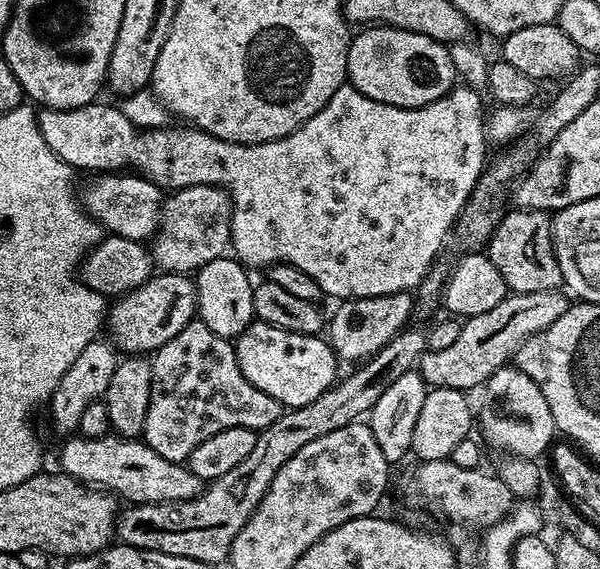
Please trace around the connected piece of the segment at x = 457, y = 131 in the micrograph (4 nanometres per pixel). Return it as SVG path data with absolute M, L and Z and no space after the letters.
M346 82L339 86L339 90L335 90L335 94L331 94L331 98L327 102L327 106L323 106L323 110L319 110L311 118L307 118L307 122L303 122L291 134L287 134L278 140L271 142L263 142L262 144L236 144L235 142L227 142L215 138L211 134L202 132L201 129L192 126L180 126L181 128L169 128L170 126L162 126L159 128L139 128L136 124L131 123L125 117L124 111L120 107L112 108L109 104L101 104L102 102L94 102L87 106L79 106L71 110L59 110L58 108L41 108L37 112L37 125L43 134L43 142L47 142L47 146L51 146L53 153L58 156L63 162L67 162L74 170L81 170L86 168L89 174L117 174L122 170L132 170L134 173L140 174L145 179L150 180L152 184L157 185L162 190L176 190L179 188L186 188L187 186L195 186L196 184L216 184L225 189L229 194L230 200L233 201L233 217L231 218L231 238L229 239L231 245L231 252L236 259L240 260L245 265L246 269L254 270L253 268L262 268L268 270L275 264L290 264L295 266L295 270L303 270L303 274L307 274L310 278L315 278L315 282L319 282L322 293L326 297L334 296L334 301L340 302L343 300L354 300L355 298L379 298L385 294L399 294L400 292L413 292L421 287L421 283L425 281L425 276L431 271L432 268L438 263L437 255L441 252L441 247L445 244L445 239L449 236L449 231L454 231L455 225L461 215L461 211L465 209L465 203L468 202L470 194L473 192L474 186L477 184L477 179L481 177L481 173L487 167L487 156L485 160L485 148L487 149L487 141L485 139L485 122L487 119L487 108L484 108L483 97L475 94L475 90L466 88L464 86L455 86L443 98L439 98L435 102L431 102L422 108L400 108L399 106L391 106L383 102L375 102L371 98L364 96L358 88L354 88L352 84Z

